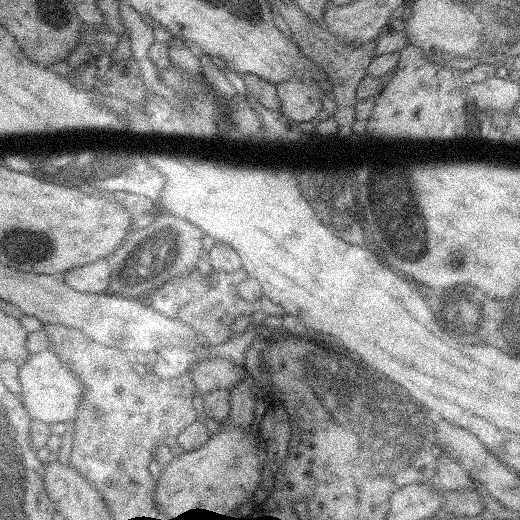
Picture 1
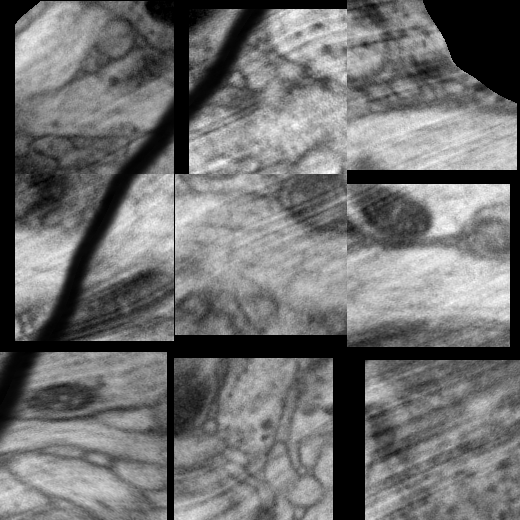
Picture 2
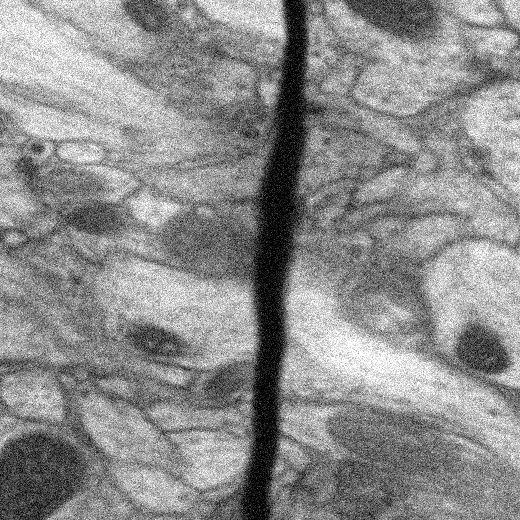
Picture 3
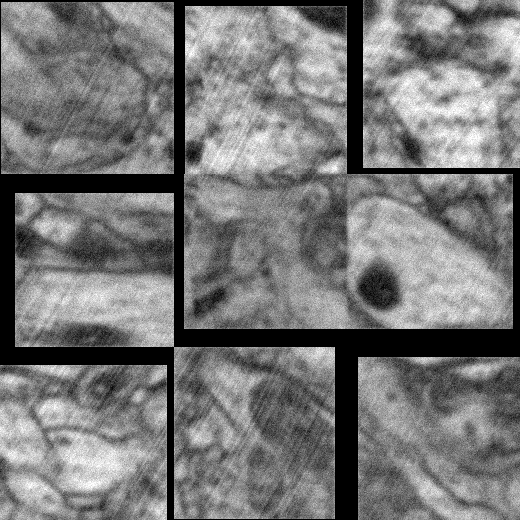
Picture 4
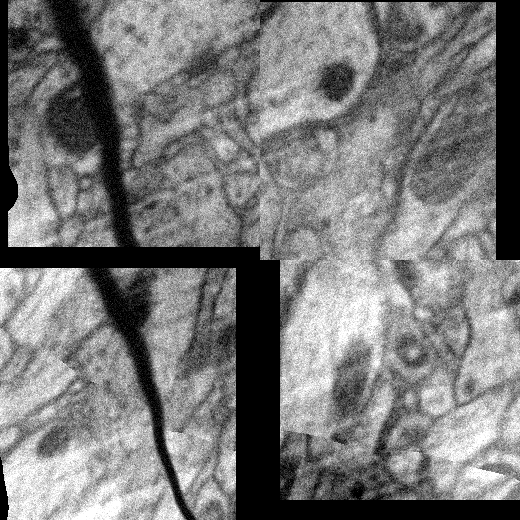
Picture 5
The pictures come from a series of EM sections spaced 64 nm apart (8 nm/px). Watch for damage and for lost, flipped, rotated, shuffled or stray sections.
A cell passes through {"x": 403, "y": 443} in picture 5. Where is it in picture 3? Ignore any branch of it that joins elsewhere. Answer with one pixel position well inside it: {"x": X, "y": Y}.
{"x": 116, "y": 385}

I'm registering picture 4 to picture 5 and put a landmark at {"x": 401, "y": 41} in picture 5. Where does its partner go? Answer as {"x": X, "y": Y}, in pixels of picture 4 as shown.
{"x": 432, "y": 390}

